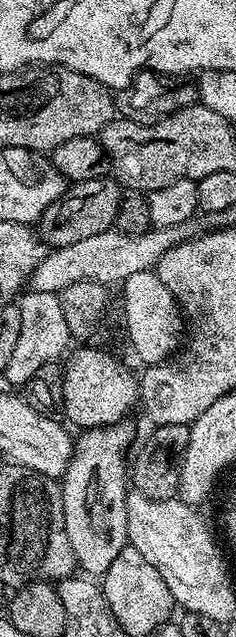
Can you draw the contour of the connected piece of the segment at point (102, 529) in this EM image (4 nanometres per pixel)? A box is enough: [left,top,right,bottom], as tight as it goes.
[61,425,132,577]

